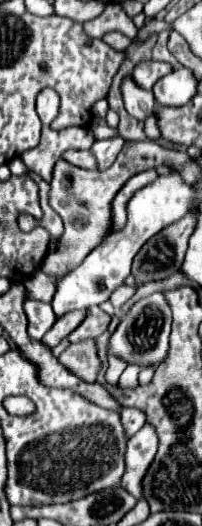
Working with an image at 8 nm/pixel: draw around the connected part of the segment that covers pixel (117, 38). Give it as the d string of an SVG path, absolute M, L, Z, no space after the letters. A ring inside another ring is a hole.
M120 32L107 33L102 40L116 51L125 50L132 42L131 39L126 37Z

